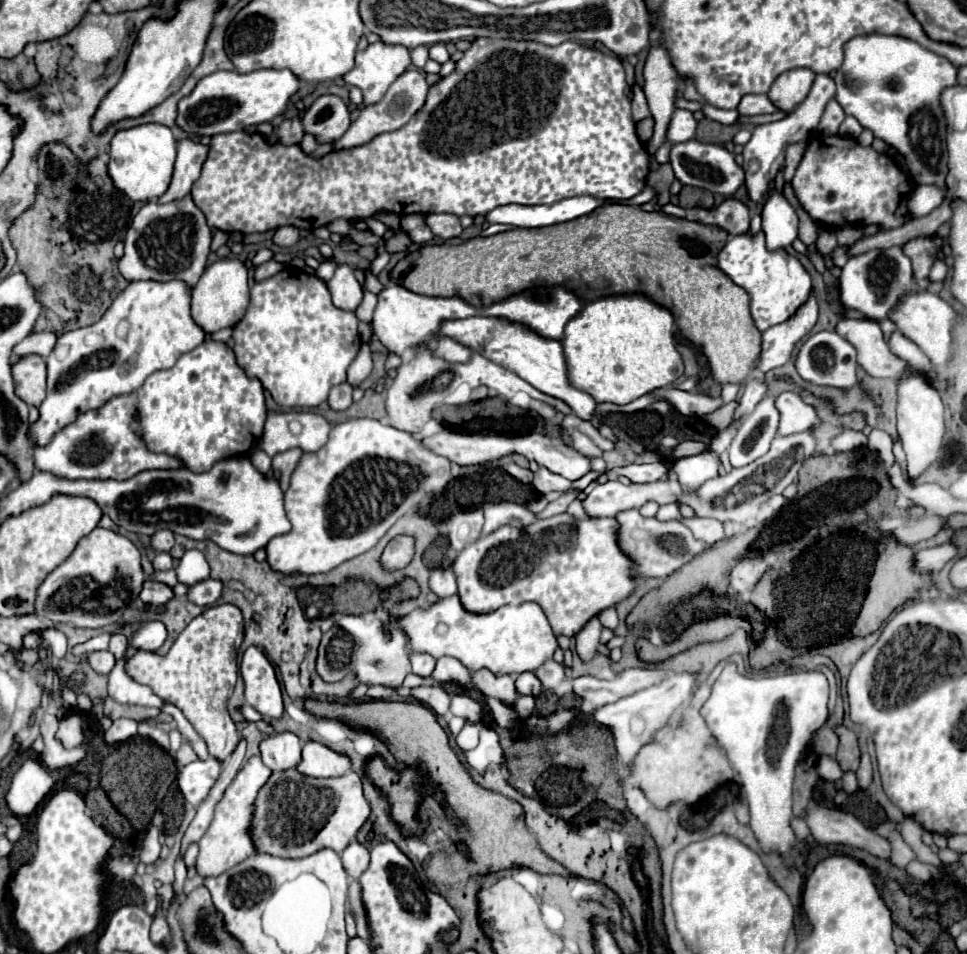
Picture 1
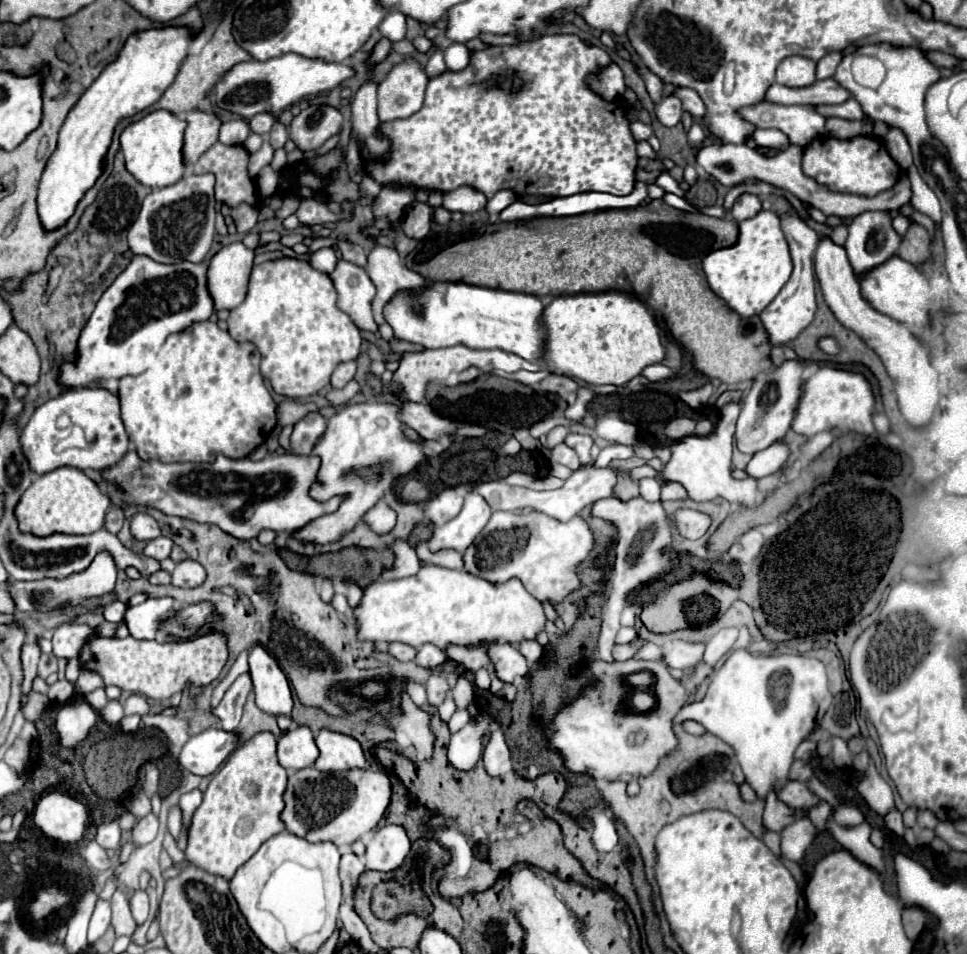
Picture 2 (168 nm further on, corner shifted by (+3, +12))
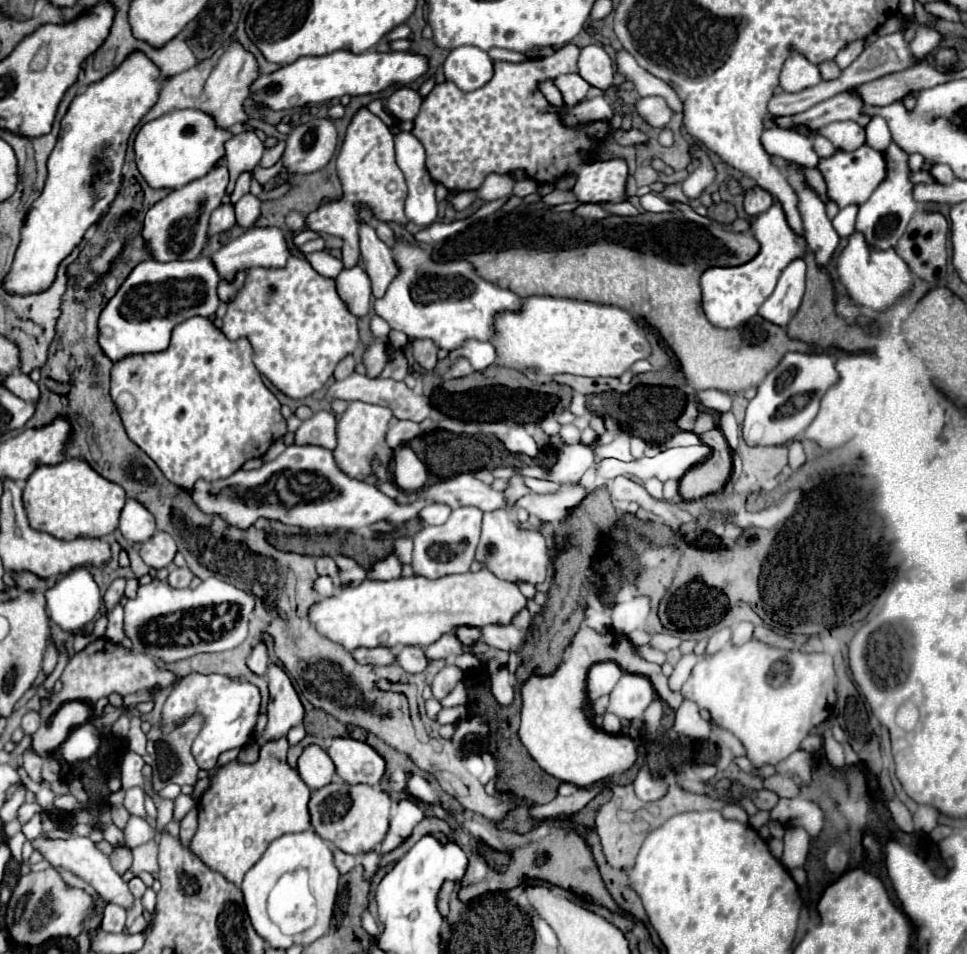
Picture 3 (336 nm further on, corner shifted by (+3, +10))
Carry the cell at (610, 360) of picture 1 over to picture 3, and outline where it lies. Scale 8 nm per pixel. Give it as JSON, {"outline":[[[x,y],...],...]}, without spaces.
{"outline":[[[531,296],[523,300],[525,306],[521,314],[501,314],[497,318],[497,334],[495,334],[495,348],[497,348],[497,364],[525,370],[537,368],[541,376],[555,376],[555,374],[575,374],[575,376],[609,376],[619,378],[631,364],[637,360],[647,360],[651,356],[651,344],[645,332],[639,328],[637,320],[619,306],[609,304],[595,304],[571,298],[553,298],[553,296]]]}

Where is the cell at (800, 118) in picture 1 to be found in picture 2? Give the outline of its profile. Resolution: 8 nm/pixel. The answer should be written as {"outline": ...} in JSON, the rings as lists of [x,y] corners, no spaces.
{"outline":[[[829,52],[827,56],[823,56],[819,62],[817,62],[817,80],[823,80],[823,78],[831,78],[837,64],[841,62],[843,54],[841,52]]]}

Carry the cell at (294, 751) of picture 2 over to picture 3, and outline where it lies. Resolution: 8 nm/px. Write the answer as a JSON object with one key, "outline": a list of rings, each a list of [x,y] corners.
{"outline":[[[309,744],[299,760],[297,760],[297,772],[301,776],[301,780],[311,788],[311,790],[317,790],[325,784],[331,782],[335,770],[333,770],[333,762],[331,758],[327,756],[327,752],[317,746],[317,744]]]}

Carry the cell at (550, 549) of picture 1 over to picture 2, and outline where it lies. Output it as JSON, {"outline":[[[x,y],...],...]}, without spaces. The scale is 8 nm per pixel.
{"outline":[[[493,512],[483,532],[465,550],[465,570],[489,582],[505,582],[519,578],[529,594],[541,602],[559,602],[579,586],[575,564],[587,558],[595,546],[595,538],[581,516],[559,522],[541,512],[513,514]]]}

